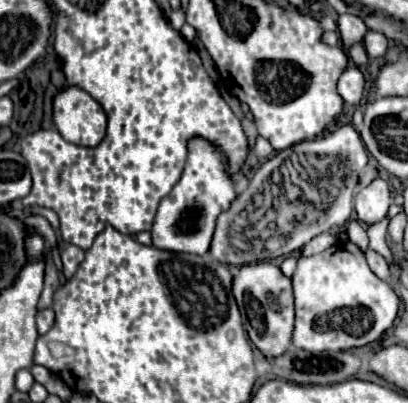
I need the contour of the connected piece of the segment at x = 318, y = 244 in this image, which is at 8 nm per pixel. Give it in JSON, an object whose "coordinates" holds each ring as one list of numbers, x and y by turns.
{"coordinates":[[325,232,325,234,319,234,319,236,315,236,309,244,305,244,303,246,303,250,301,250,301,254,303,256,311,256,311,254,319,254,319,252,323,252,323,250,327,250,327,248,331,248,333,244,337,242,337,236,335,234,331,234,331,232]]}

